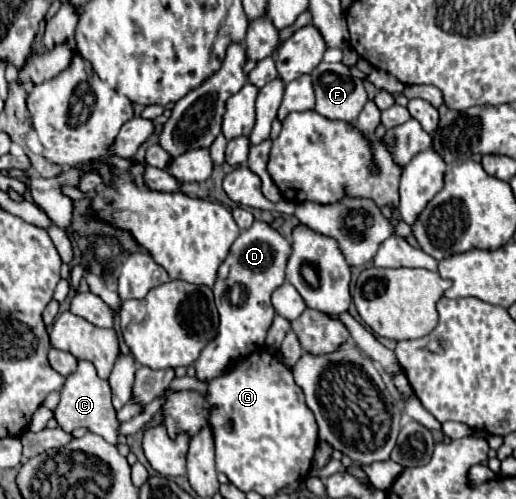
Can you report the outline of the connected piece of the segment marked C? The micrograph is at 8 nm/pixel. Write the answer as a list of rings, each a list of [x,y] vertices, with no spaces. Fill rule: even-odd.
[[[79,361],[79,367],[73,375],[67,377],[67,383],[61,391],[61,401],[55,409],[55,419],[59,421],[59,427],[65,431],[73,431],[77,427],[87,427],[91,433],[101,435],[107,443],[117,445],[117,415],[111,405],[111,387],[107,381],[97,377],[97,371],[93,363],[89,361]]]

